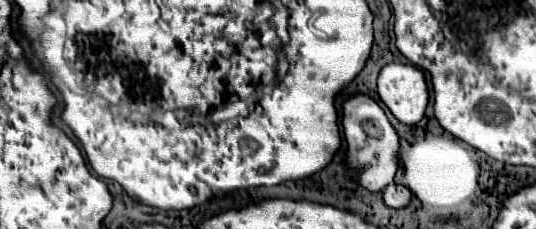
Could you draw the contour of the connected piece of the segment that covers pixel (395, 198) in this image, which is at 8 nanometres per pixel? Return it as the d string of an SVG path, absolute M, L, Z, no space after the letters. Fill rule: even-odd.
M389 184L385 190L383 190L383 202L389 206L389 208L403 208L407 206L411 200L411 192L409 188L405 186L397 186L397 184Z

